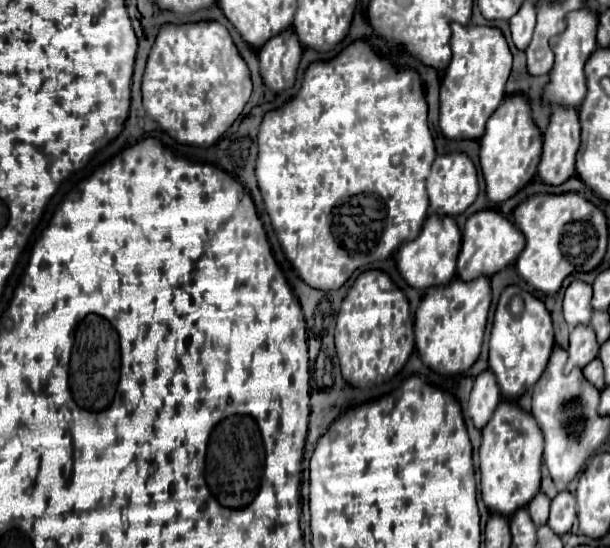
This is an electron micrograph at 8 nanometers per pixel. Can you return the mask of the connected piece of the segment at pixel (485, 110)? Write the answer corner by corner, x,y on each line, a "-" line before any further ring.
451,24
451,62
441,78
441,132
447,138
481,138
487,118
505,98
505,82
511,72
511,52
505,36
495,26

